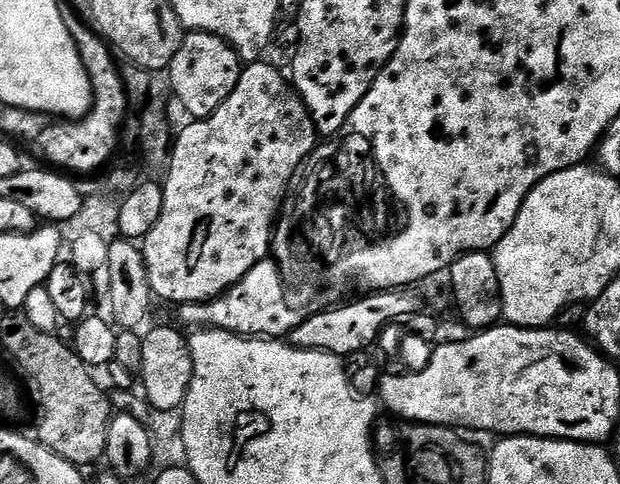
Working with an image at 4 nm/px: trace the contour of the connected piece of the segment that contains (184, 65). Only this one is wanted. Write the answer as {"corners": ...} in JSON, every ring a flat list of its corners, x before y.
{"corners":[[189,32,178,47,178,55,169,63,166,70,168,81,172,84,171,96,182,99,184,106,196,119,208,117,228,98,230,91,240,78,242,62,235,49,215,37,213,33]]}

